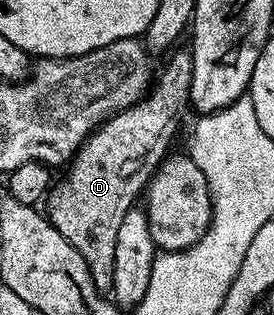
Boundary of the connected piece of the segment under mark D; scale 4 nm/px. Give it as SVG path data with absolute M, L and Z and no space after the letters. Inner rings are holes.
M172 51L166 57L167 65L163 73L156 75L153 87L133 106L107 117L90 136L84 140L79 151L75 153L73 161L66 169L67 177L56 183L45 197L45 215L55 229L75 247L77 254L85 258L89 266L89 274L97 286L97 290L104 294L110 293L113 286L113 257L117 247L117 230L125 219L125 214L136 207L135 200L144 195L145 189L151 182L155 169L167 159L172 151L171 139L179 132L179 123L183 115L189 112L191 102L191 83L193 82L193 58L190 51Z

